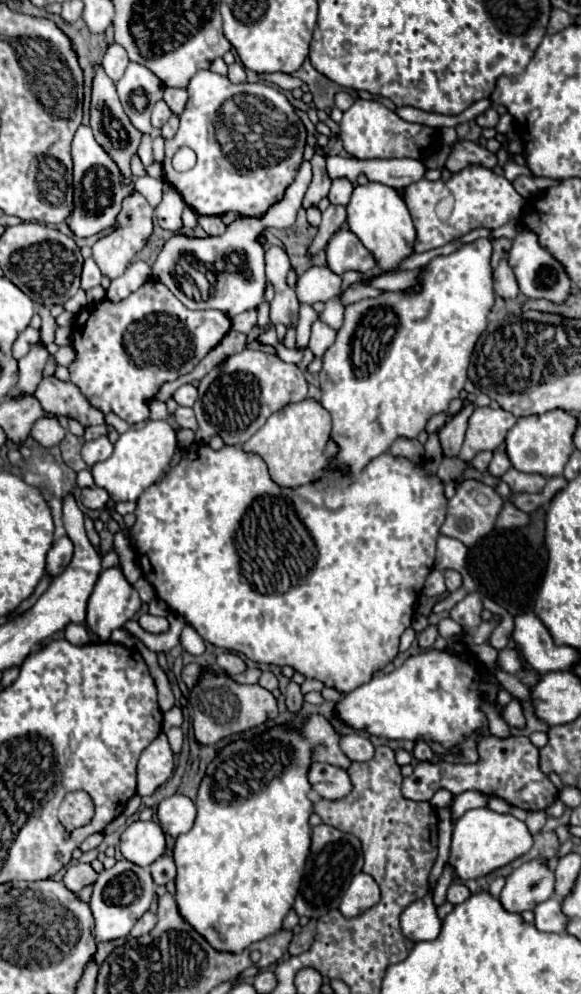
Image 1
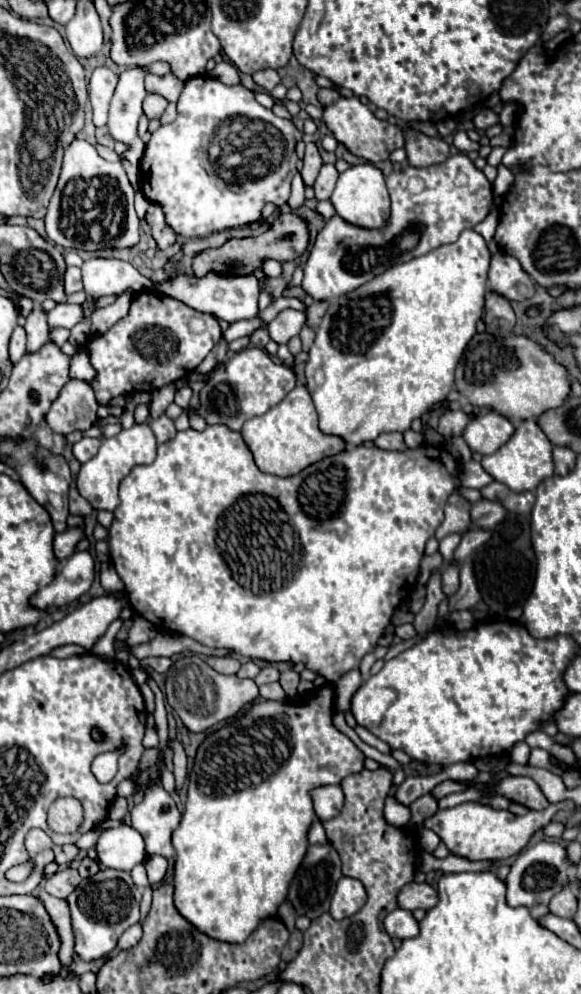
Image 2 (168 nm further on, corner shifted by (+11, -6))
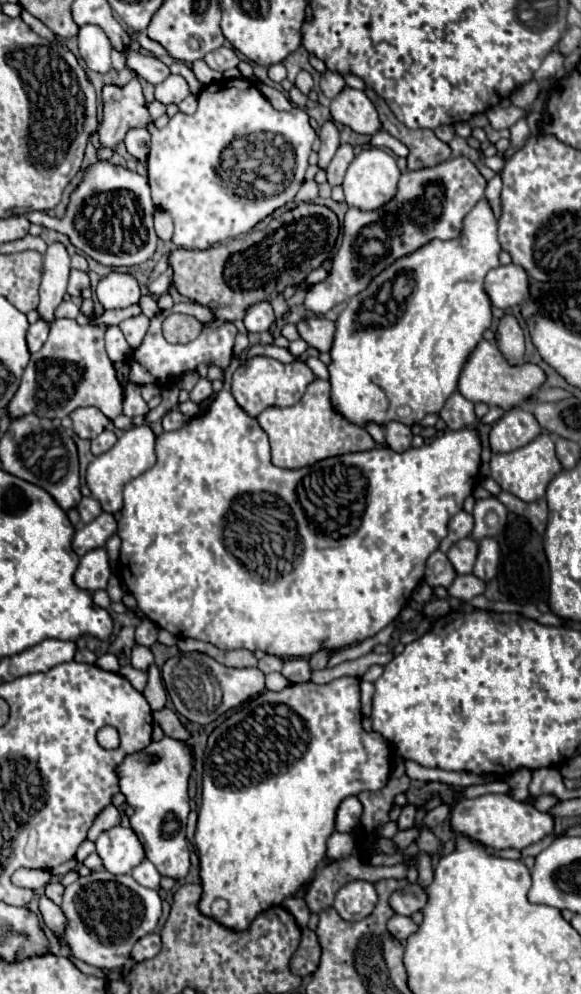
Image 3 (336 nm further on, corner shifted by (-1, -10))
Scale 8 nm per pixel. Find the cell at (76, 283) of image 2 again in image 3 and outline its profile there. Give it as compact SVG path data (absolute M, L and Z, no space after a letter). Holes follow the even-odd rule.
M71 270L71 276L69 276L69 286L67 286L67 292L71 296L81 296L81 292L85 288L89 288L91 282L89 282L89 276L87 272L81 272L81 270Z

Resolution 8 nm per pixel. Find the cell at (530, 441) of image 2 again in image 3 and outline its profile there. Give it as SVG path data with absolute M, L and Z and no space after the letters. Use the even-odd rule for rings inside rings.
M541 432L533 442L529 442L523 448L517 448L509 454L493 454L493 458L491 458L491 478L503 490L515 494L523 502L535 502L535 500L543 498L547 484L561 470L563 470L561 462L557 460L557 454L555 454L555 442L547 432Z

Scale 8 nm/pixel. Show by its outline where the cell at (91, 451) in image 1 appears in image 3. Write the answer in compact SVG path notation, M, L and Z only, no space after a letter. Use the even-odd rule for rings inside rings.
M103 430L103 432L91 442L91 452L93 452L93 456L99 456L99 454L107 452L115 442L117 442L115 432L113 432L113 430Z

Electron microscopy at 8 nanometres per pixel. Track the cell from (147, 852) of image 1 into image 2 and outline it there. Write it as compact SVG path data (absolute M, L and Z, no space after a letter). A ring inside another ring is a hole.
M125 824L101 832L95 850L97 860L115 870L131 870L135 864L141 864L147 858L143 836Z

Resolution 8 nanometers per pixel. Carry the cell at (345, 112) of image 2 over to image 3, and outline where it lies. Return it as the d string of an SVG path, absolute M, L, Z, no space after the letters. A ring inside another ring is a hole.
M345 88L331 102L331 116L337 124L349 126L357 134L373 136L383 130L383 126L379 126L379 114L373 102L361 90Z

